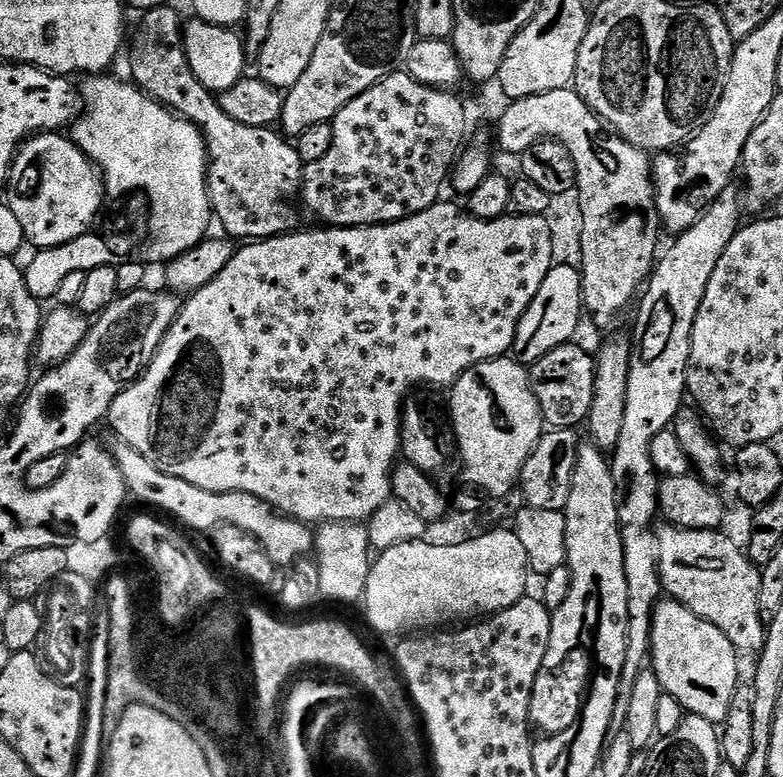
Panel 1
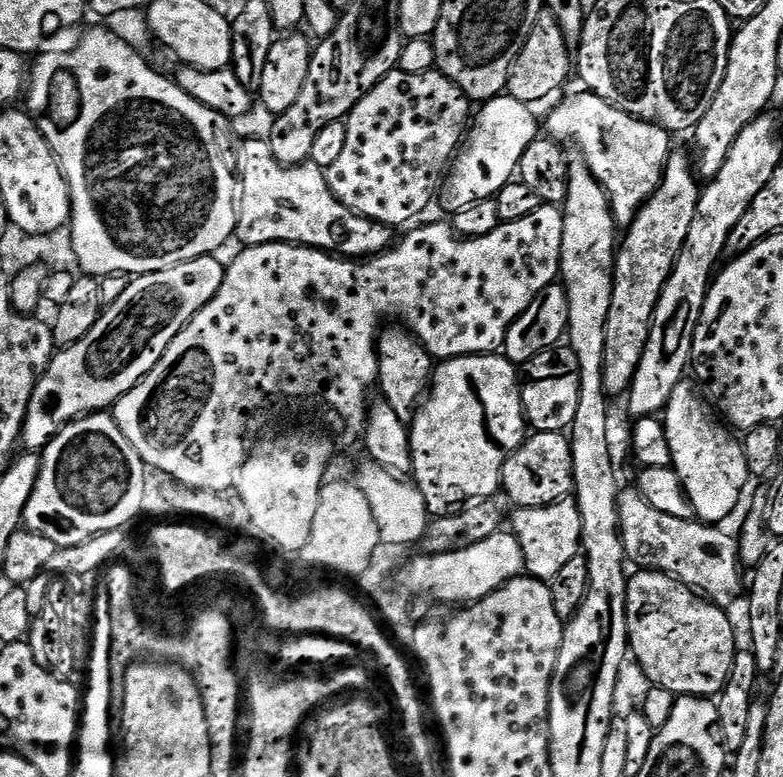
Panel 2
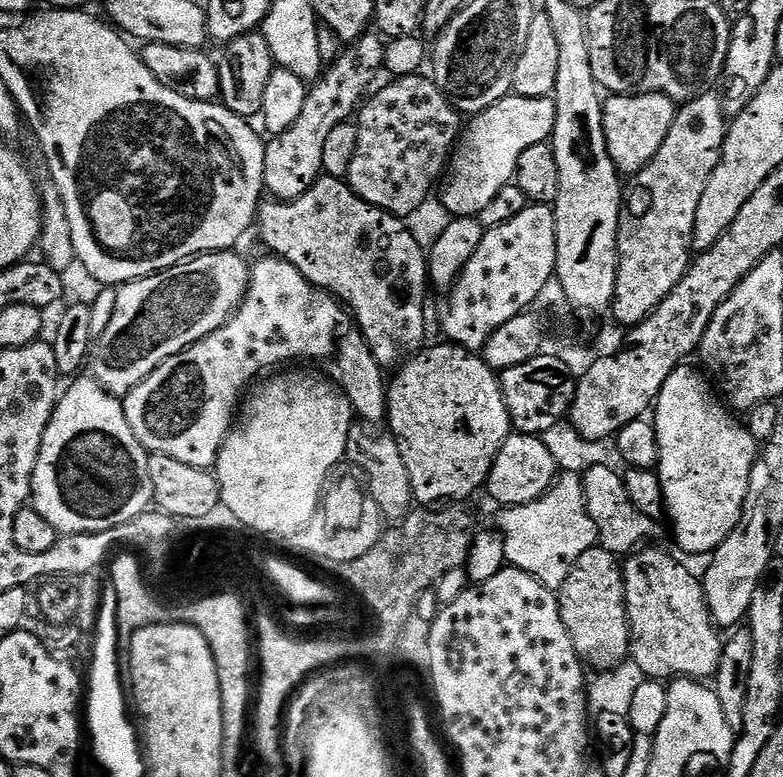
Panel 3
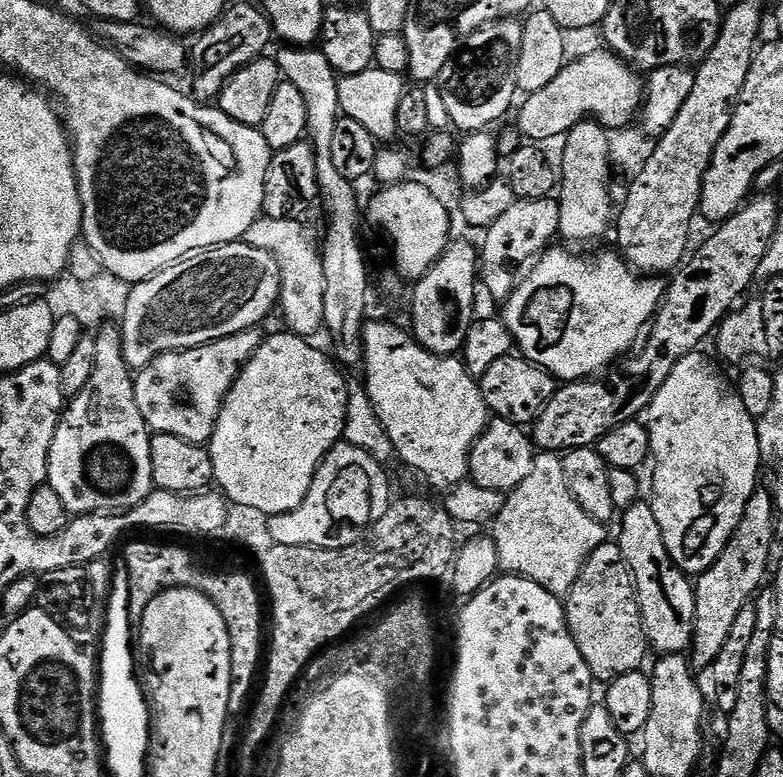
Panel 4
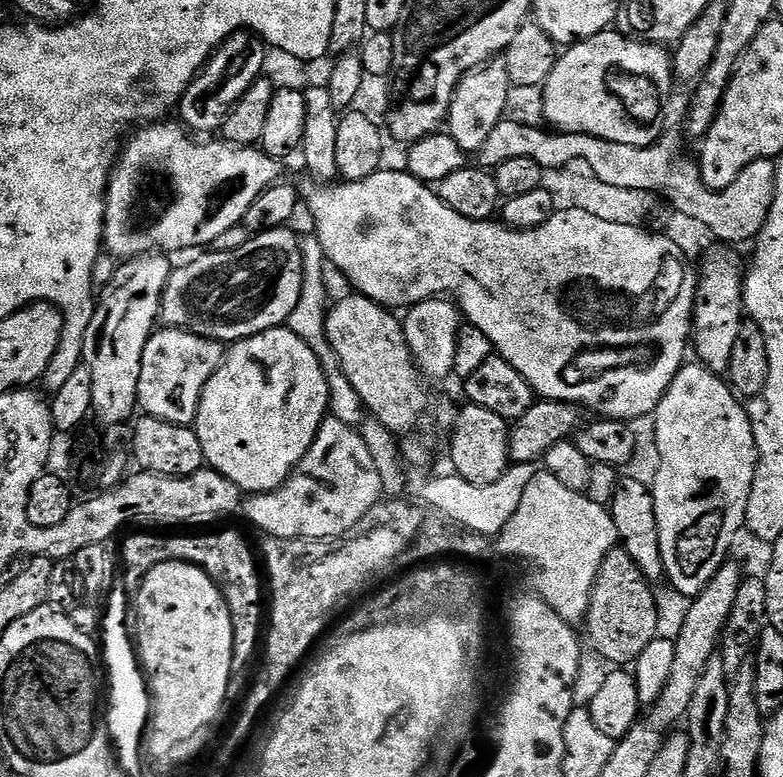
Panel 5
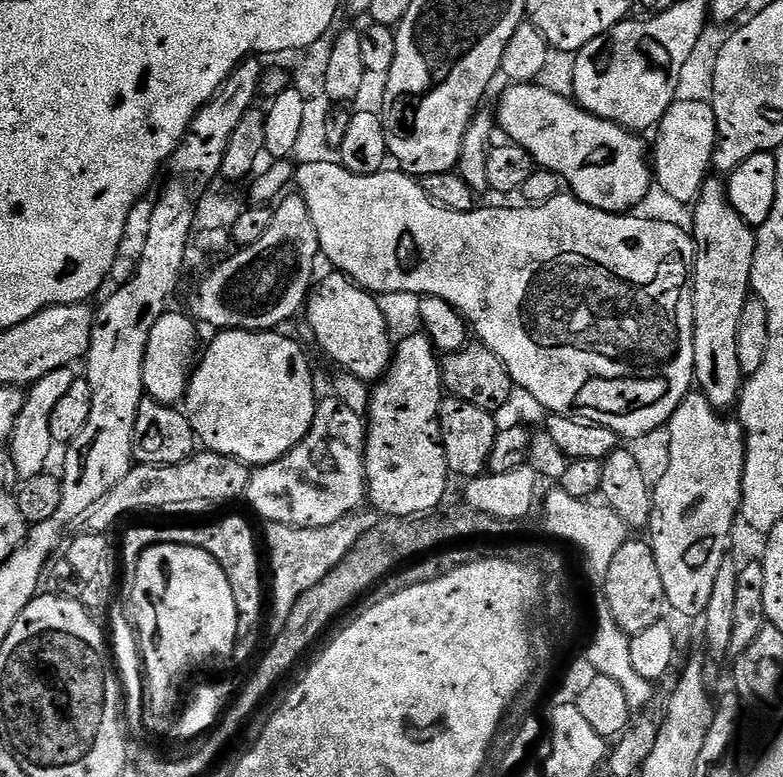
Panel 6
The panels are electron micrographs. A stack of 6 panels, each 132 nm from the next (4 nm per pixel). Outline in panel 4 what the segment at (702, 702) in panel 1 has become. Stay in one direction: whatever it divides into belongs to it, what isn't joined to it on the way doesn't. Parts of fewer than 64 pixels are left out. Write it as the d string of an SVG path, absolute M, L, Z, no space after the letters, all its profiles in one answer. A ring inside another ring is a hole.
M637 502L634 506L623 509L619 520L618 543L622 558L626 558L626 566L630 566L632 571L632 581L636 583L636 597L640 603L649 645L655 651L657 648L657 653L660 654L687 653L694 638L696 589L693 581L670 558L666 542L662 538L662 526L658 526L658 518L654 518L651 503Z

